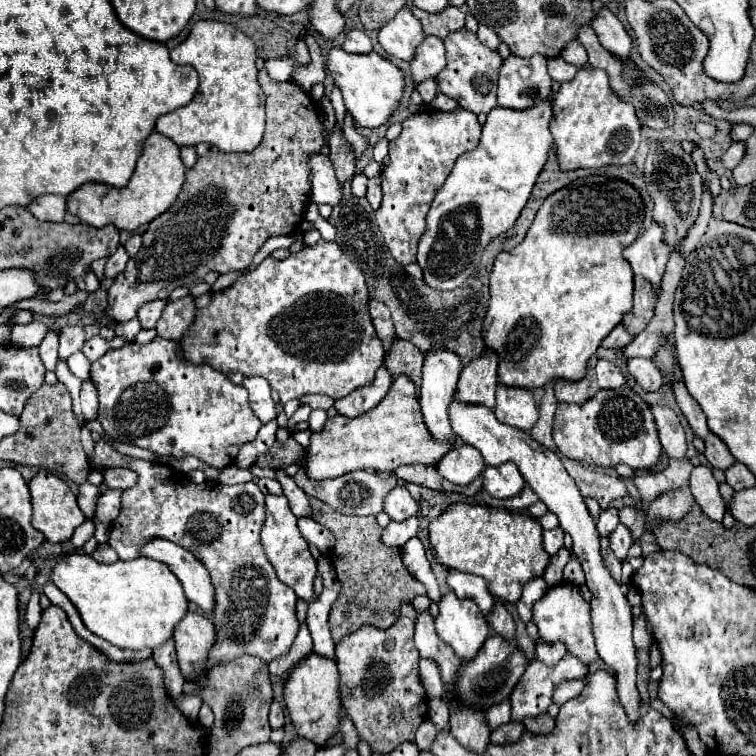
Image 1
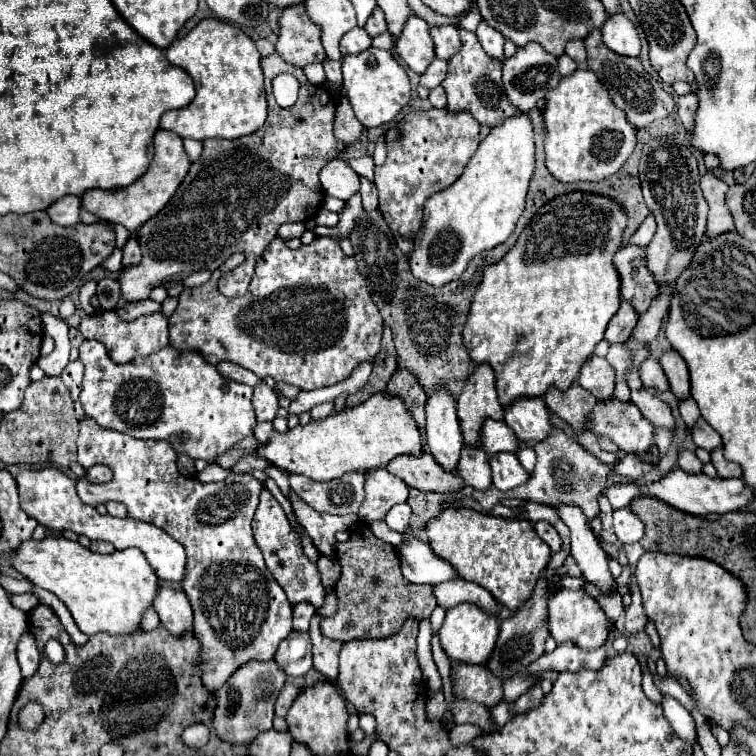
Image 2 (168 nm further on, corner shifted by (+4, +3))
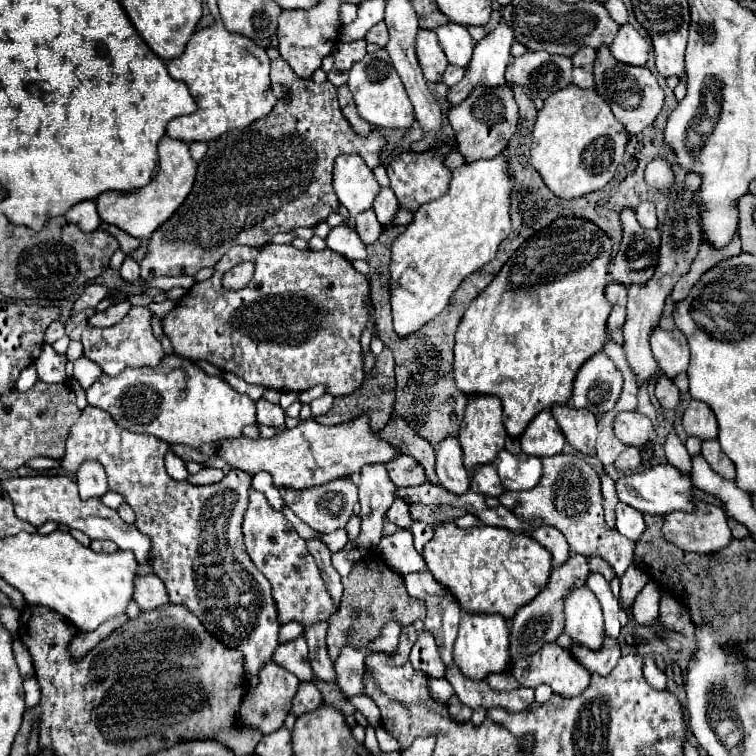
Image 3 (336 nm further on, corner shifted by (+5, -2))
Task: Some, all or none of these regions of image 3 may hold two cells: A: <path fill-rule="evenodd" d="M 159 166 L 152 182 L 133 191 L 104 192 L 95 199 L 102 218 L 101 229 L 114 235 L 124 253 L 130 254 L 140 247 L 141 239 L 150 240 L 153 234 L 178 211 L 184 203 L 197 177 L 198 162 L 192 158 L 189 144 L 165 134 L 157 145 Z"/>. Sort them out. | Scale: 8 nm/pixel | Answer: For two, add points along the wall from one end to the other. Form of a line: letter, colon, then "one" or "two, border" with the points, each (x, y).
A: two, border (103, 222), (107, 222), (136, 236), (140, 240)

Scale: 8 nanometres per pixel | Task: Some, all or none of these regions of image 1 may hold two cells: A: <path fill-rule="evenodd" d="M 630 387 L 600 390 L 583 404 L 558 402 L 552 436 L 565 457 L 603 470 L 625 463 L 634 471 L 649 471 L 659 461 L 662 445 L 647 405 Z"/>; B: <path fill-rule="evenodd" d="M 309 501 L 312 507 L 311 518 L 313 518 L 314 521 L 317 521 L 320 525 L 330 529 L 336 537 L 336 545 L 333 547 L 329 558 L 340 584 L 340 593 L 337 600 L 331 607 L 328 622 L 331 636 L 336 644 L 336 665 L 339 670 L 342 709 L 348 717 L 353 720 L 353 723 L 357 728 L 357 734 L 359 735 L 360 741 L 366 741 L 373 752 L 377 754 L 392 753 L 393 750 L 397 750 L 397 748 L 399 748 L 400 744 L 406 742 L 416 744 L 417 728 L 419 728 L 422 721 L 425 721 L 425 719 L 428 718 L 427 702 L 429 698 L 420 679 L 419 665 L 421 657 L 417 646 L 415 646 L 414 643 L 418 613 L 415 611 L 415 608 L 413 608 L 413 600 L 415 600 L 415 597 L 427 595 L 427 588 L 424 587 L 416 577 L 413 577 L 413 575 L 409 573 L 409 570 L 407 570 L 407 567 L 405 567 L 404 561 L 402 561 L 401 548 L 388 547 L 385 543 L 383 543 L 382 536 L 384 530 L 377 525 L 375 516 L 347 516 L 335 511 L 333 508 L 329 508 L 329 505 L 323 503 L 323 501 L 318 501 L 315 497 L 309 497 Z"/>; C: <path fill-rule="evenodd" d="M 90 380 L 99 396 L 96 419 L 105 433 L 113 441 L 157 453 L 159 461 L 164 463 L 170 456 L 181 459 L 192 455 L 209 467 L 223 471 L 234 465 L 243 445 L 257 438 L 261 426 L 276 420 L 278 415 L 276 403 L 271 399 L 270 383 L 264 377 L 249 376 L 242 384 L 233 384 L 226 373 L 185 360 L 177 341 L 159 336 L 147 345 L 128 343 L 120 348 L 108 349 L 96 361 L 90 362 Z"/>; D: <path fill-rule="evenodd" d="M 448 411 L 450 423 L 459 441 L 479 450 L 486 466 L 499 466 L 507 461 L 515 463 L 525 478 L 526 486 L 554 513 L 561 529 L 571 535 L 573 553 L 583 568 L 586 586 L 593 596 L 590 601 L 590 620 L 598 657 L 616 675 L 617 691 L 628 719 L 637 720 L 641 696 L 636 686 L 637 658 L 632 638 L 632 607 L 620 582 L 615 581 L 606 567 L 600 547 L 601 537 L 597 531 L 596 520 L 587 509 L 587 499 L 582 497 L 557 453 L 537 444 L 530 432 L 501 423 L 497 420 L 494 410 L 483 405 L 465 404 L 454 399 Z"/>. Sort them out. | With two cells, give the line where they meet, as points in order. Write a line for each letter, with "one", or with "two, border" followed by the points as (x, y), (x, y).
A: one
B: two, border (412, 604), (405, 602), (400, 607), (396, 621), (387, 628), (365, 624), (335, 643)
C: two, border (242, 383), (247, 392), (247, 398), (252, 411), (264, 423)
D: one

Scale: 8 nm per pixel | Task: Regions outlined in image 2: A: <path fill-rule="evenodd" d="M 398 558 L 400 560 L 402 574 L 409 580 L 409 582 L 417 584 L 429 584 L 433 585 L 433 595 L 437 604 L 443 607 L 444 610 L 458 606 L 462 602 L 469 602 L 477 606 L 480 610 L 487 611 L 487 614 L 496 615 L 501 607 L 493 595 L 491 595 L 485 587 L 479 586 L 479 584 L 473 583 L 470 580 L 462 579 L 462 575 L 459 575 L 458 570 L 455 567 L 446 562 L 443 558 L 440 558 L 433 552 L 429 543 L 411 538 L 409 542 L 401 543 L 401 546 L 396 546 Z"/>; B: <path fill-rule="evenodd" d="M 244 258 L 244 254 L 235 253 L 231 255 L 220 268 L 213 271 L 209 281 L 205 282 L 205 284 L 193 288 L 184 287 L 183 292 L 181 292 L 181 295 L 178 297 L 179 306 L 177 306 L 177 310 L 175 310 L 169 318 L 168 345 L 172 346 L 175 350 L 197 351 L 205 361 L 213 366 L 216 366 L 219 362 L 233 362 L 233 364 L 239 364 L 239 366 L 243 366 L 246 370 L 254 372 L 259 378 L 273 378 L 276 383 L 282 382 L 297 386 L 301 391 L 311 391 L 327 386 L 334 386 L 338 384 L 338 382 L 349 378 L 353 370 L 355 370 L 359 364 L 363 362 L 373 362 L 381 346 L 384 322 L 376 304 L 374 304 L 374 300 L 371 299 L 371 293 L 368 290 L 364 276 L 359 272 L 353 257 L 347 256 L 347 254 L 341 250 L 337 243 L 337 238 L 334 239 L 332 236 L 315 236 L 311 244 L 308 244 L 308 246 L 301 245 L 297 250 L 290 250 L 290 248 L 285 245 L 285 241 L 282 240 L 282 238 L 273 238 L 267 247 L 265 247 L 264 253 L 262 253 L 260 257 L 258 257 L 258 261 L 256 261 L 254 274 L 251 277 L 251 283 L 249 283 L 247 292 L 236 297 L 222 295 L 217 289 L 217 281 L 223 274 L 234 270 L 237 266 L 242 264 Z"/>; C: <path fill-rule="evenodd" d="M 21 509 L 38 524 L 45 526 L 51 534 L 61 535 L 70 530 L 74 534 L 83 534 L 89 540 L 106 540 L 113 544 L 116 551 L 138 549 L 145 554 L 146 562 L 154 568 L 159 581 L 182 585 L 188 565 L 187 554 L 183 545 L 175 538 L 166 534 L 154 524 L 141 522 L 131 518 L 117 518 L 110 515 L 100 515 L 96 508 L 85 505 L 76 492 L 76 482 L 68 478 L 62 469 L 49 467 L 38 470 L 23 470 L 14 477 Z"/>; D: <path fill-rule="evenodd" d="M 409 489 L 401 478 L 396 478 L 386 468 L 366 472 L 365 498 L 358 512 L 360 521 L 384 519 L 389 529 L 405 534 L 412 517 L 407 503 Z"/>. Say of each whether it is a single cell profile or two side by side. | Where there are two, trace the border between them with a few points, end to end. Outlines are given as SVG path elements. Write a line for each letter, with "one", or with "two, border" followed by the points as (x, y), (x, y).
A: two, border (461, 579), (443, 581), (433, 585)
B: one
C: one
D: two, border (406, 503), (397, 503), (384, 518)

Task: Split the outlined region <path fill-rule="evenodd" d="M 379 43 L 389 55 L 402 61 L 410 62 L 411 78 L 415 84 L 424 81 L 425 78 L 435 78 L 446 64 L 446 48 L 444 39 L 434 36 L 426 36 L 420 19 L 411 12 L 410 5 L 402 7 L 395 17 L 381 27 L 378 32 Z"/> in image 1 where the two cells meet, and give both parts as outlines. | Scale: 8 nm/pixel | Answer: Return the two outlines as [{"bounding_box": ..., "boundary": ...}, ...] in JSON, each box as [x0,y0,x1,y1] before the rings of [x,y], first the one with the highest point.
[{"bounding_box":[378,5,426,62],"boundary":[[[406,5],[379,29],[378,36],[378,42],[389,56],[413,62],[416,49],[425,40],[426,33],[421,20],[413,15],[410,5]]]},{"bounding_box":[410,36,446,84],"boundary":[[[425,36],[423,43],[416,49],[413,62],[410,62],[411,78],[415,84],[425,78],[435,78],[446,64],[446,48],[444,39]]]}]

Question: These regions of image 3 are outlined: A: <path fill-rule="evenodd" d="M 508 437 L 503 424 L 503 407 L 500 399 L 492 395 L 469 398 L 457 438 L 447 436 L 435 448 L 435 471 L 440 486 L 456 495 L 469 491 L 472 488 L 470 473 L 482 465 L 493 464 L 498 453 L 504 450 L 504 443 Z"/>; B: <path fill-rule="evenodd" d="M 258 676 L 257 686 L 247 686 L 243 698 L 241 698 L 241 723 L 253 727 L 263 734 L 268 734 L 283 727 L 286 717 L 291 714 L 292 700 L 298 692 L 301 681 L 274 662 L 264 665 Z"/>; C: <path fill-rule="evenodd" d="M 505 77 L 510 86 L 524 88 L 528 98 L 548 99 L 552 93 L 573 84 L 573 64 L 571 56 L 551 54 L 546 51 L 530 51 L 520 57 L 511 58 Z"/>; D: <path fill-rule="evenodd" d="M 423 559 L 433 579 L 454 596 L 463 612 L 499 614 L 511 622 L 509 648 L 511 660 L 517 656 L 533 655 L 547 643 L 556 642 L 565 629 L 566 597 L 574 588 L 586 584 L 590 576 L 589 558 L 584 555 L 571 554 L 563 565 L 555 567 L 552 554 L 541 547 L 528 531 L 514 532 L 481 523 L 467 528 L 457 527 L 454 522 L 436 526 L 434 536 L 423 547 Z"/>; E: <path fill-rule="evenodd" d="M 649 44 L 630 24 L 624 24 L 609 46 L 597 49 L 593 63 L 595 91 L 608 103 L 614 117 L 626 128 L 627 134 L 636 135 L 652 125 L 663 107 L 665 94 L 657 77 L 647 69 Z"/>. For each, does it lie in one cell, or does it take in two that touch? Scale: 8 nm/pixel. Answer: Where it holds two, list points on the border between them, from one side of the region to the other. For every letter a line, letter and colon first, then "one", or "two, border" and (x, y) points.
A: two, border (457, 437), (461, 447), (462, 461), (469, 473)
B: one
C: one
D: two, border (553, 566), (548, 576), (547, 585), (509, 620)
E: two, border (609, 46), (611, 54), (619, 62), (646, 66)

